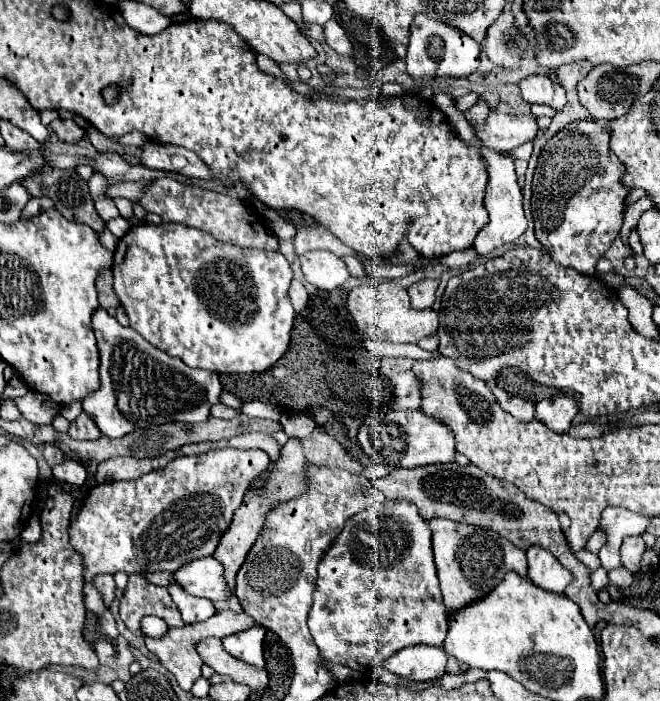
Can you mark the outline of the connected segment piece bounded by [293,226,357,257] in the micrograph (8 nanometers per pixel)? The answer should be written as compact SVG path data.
M321 226L297 230L297 236L295 236L293 244L295 244L295 256L301 256L301 254L307 252L307 250L323 248L323 250L329 250L329 252L333 252L333 254L337 254L337 256L351 254L351 256L357 257L357 253L353 248L345 246L345 244L339 242L335 236L329 236L329 232L325 232L325 228L321 228Z

